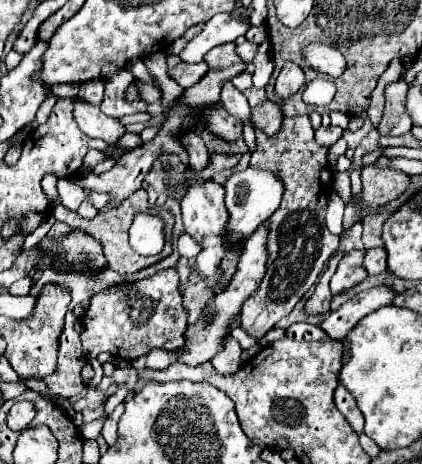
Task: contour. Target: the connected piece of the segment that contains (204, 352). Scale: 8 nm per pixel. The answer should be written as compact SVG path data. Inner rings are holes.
M266 219L266 223L260 223L260 227L248 237L248 241L244 245L244 251L240 255L240 261L238 261L236 275L232 277L230 285L220 295L216 295L216 297L212 297L208 301L208 305L204 307L200 319L194 325L188 325L188 329L184 333L184 337L186 337L184 347L180 347L176 351L152 349L148 355L142 355L142 357L132 361L134 369L144 369L144 367L148 367L148 369L166 369L172 363L184 363L184 365L198 367L200 363L212 361L212 357L216 357L224 349L224 341L230 335L230 331L228 331L230 325L240 315L240 309L246 303L246 299L250 299L250 295L256 293L256 289L260 287L260 279L264 279L266 259L268 259L268 249L266 249L266 243L268 243L268 223L270 223L268 219Z

